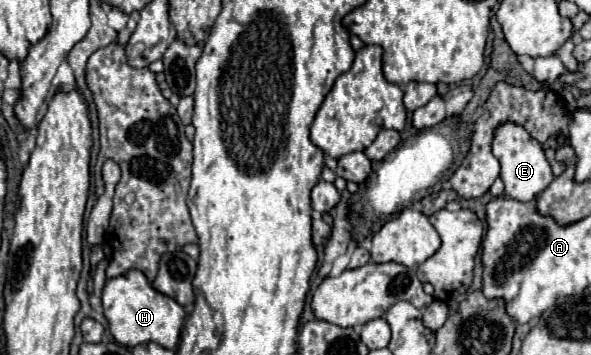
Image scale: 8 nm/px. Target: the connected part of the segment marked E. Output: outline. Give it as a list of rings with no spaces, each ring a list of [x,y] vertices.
[[[506,121],[504,125],[496,127],[494,139],[492,139],[492,153],[494,157],[500,161],[500,177],[506,185],[506,195],[518,201],[532,201],[534,197],[538,197],[554,179],[550,163],[544,157],[544,149],[542,145],[522,127],[516,125],[512,121]]]

